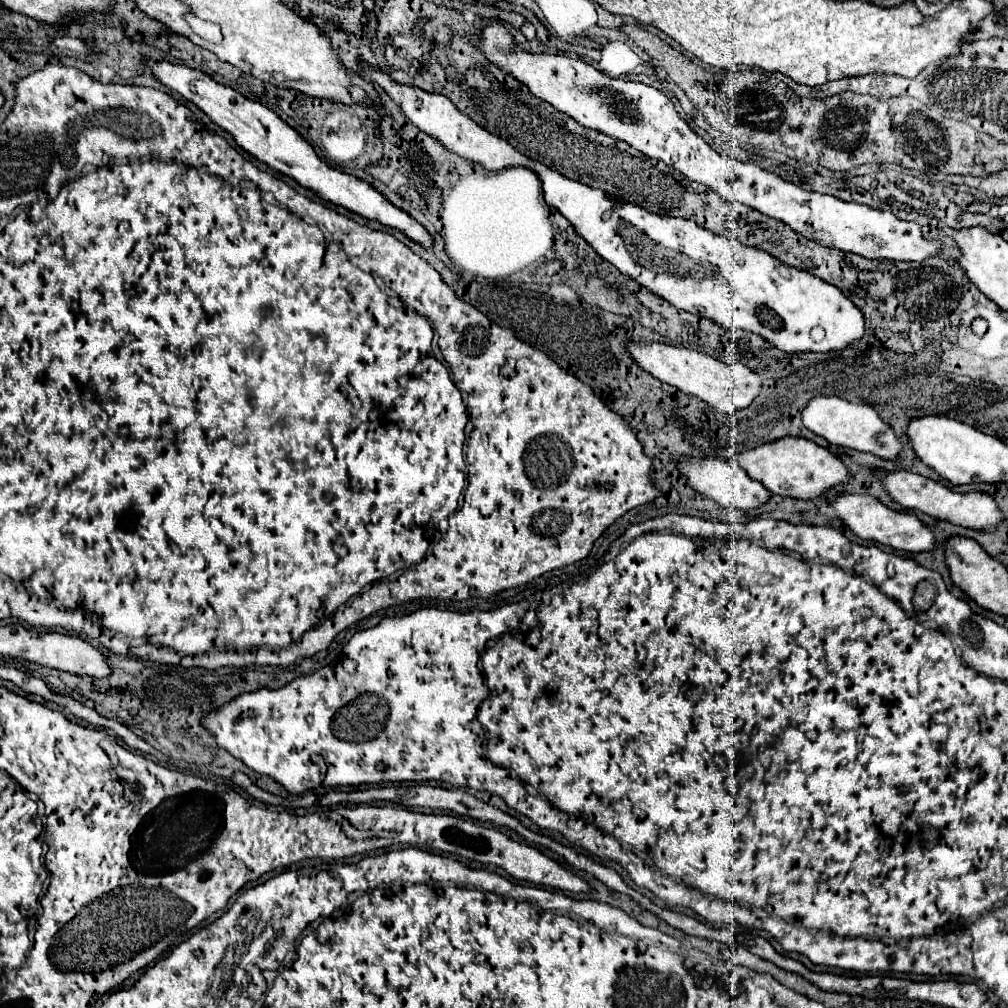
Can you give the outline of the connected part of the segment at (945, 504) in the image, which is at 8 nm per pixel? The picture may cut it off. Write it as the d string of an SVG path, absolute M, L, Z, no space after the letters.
M882 470L880 480L884 482L886 490L900 506L904 506L908 510L924 512L936 520L946 520L950 524L970 528L970 530L980 530L980 532L994 532L998 528L998 524L1004 520L1004 514L998 510L994 498L984 494L984 492L958 494L958 492L952 492L950 488L946 488L930 478L924 478L920 474L914 474L914 472L890 472L890 474L886 474Z

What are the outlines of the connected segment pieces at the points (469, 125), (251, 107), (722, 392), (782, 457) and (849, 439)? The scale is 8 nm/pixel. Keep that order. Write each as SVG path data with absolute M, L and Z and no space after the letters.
M364 66L362 70L358 70L360 74L366 74L366 78L374 84L378 84L380 88L384 88L388 92L388 96L402 108L402 112L406 114L406 118L418 126L420 130L424 130L426 134L432 134L434 138L438 138L448 150L460 154L462 158L468 158L472 162L482 164L486 170L502 170L506 168L506 140L502 140L500 136L486 136L486 130L482 126L478 126L472 118L468 118L466 114L462 114L446 96L440 94L430 94L424 92L416 86L402 86L396 84L390 76Z
M148 60L146 64L150 66L154 76L164 86L176 90L188 102L192 102L200 110L204 110L220 128L228 130L234 136L238 146L242 146L246 152L256 156L260 162L264 162L270 168L294 178L300 186L316 192L322 200L328 200L328 202L332 202L336 206L342 206L342 208L346 208L350 212L356 212L356 214L360 214L360 216L364 216L368 220L376 220L376 222L380 222L384 226L396 228L396 230L400 230L402 234L406 234L410 240L418 242L424 248L434 246L434 236L420 222L410 218L404 210L396 208L372 184L368 184L368 182L364 182L364 180L360 180L356 176L344 174L344 172L340 172L336 168L330 168L326 162L322 162L316 156L314 148L296 130L292 130L286 122L282 122L276 112L272 112L264 104L244 98L242 94L238 94L230 86L218 84L216 80L212 80L202 70L188 68L188 66L176 66L176 64L170 64L170 62L150 62Z
M640 342L640 346L628 346L628 352L632 352L636 362L644 366L644 370L648 370L654 378L660 378L660 382L672 384L678 390L704 400L710 408L718 412L728 414L728 412L744 410L758 398L762 390L762 378L756 372L752 372L748 366L744 366L742 362L726 364L698 350L678 348L678 346L660 344L660 342L652 342L652 344Z
M780 438L772 444L742 452L736 460L748 472L748 476L762 482L772 494L790 496L798 500L814 500L818 496L824 496L830 488L850 480L848 468L836 454L806 438Z
M818 396L812 398L808 406L802 410L802 422L814 434L826 438L830 444L860 450L860 452L870 452L884 460L894 460L904 448L900 438L894 434L892 426L884 422L874 410L874 406L870 404L852 404L838 396Z

